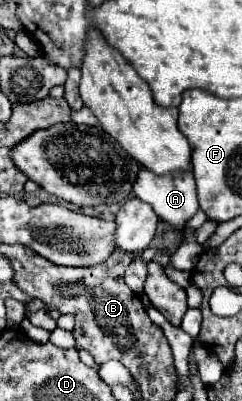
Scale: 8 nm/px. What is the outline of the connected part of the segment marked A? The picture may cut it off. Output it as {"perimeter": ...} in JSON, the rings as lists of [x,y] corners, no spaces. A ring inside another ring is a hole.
{"perimeter":[[[140,169],[134,183],[134,193],[138,199],[148,203],[162,221],[178,229],[184,227],[184,221],[198,211],[196,183],[190,171],[168,177]]]}

